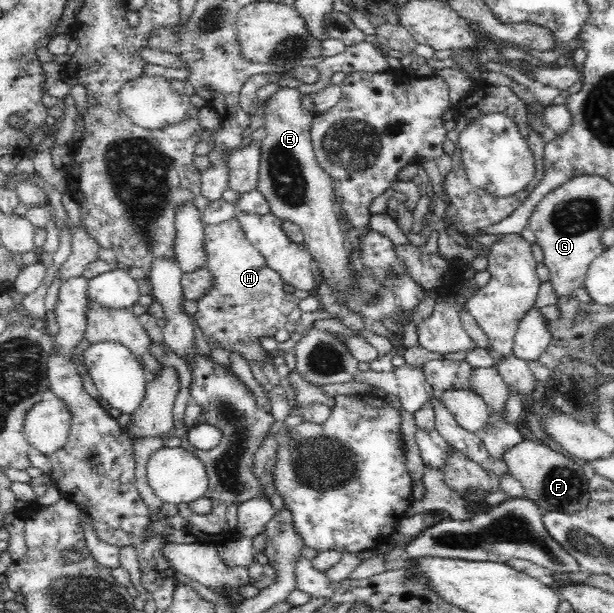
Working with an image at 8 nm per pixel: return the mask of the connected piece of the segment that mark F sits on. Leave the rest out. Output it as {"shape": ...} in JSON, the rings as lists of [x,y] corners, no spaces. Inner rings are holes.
{"shape":[[[523,439],[518,445],[510,447],[502,459],[507,463],[509,473],[518,480],[524,489],[525,498],[536,502],[544,513],[559,511],[572,515],[590,503],[589,479],[584,475],[582,466],[566,454],[556,453],[550,446],[535,440]]]}

